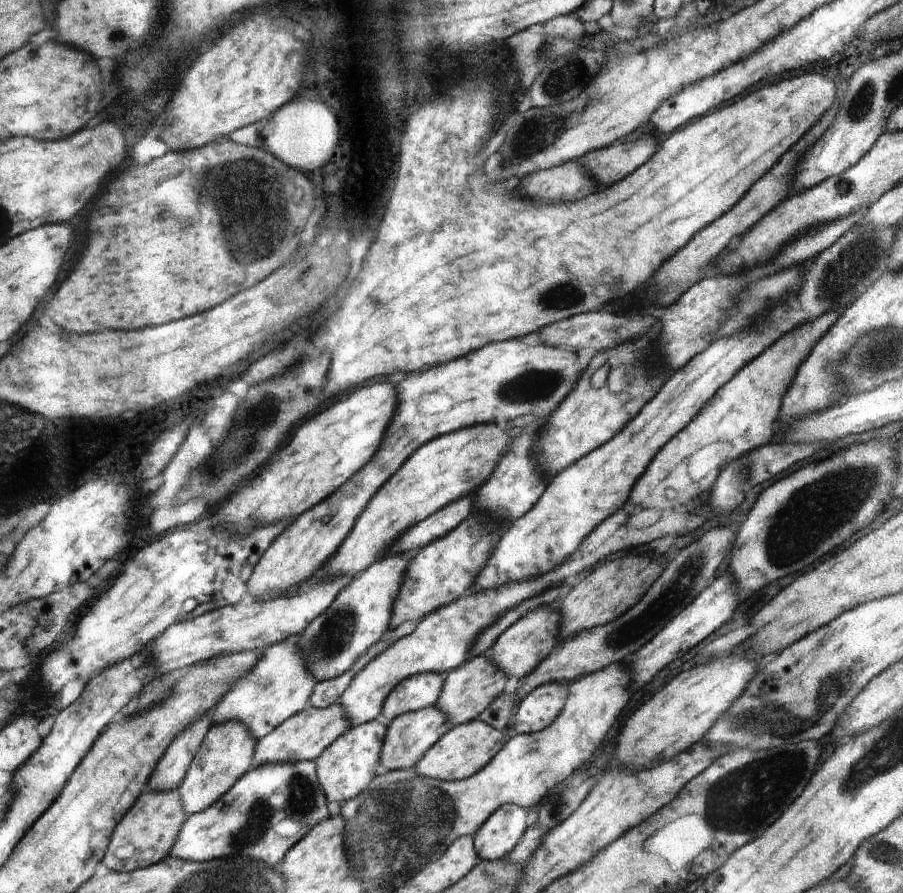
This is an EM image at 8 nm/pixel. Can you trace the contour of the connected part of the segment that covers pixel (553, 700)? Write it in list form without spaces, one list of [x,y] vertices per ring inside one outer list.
[[[551,682],[546,685],[540,685],[538,689],[534,689],[524,701],[516,704],[514,710],[514,728],[517,734],[532,734],[542,729],[546,729],[548,725],[555,722],[555,718],[563,712],[563,708],[567,704],[568,684]]]

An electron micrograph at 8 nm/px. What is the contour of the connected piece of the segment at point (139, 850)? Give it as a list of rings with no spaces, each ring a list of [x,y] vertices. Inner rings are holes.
[[[180,789],[171,791],[146,790],[137,805],[119,824],[112,837],[104,864],[113,871],[129,873],[136,869],[154,866],[172,856],[183,826],[190,818]]]

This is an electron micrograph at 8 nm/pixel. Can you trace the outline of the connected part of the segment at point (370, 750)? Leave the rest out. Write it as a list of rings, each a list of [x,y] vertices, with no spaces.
[[[368,721],[348,728],[346,732],[328,746],[314,760],[318,766],[320,786],[323,787],[327,802],[344,803],[350,801],[371,786],[371,782],[379,775],[382,767],[381,758],[383,742],[386,740],[387,727],[378,721]]]

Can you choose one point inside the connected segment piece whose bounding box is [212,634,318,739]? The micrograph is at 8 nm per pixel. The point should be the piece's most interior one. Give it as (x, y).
(290, 685)

